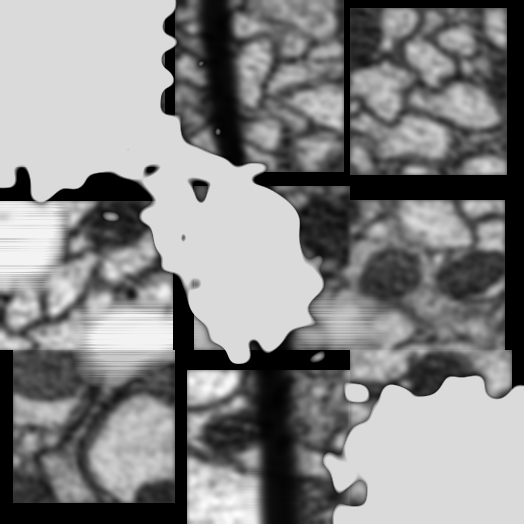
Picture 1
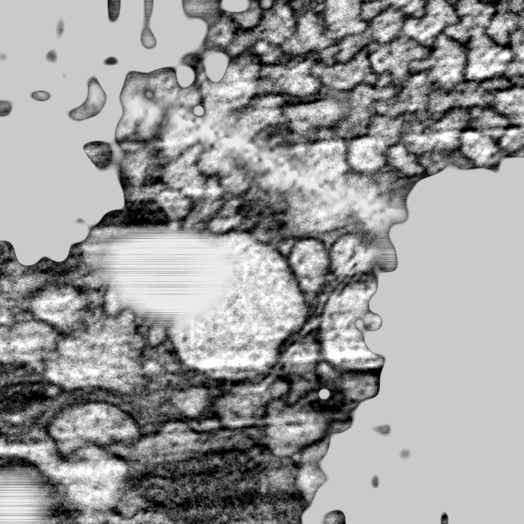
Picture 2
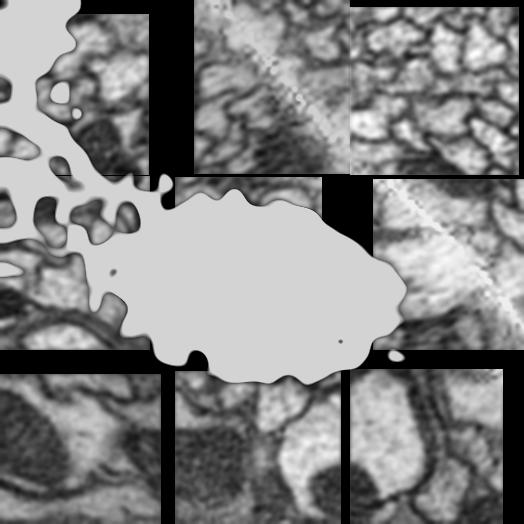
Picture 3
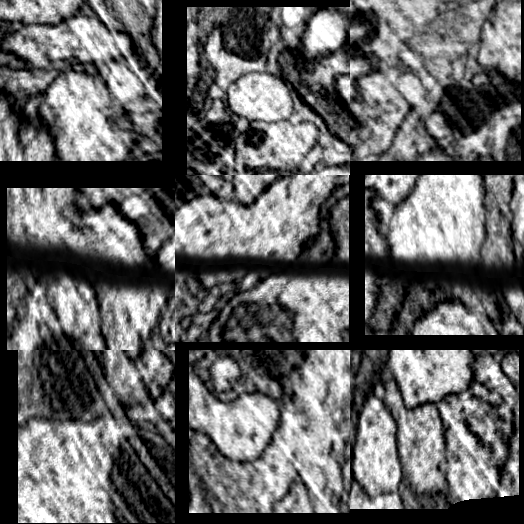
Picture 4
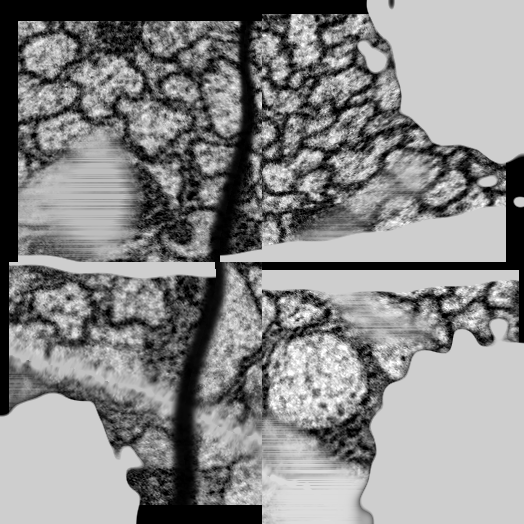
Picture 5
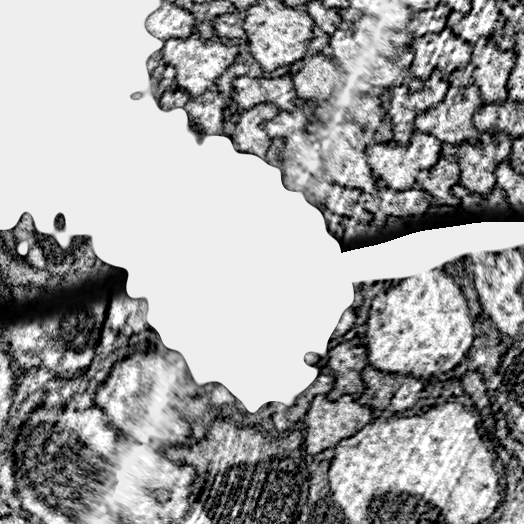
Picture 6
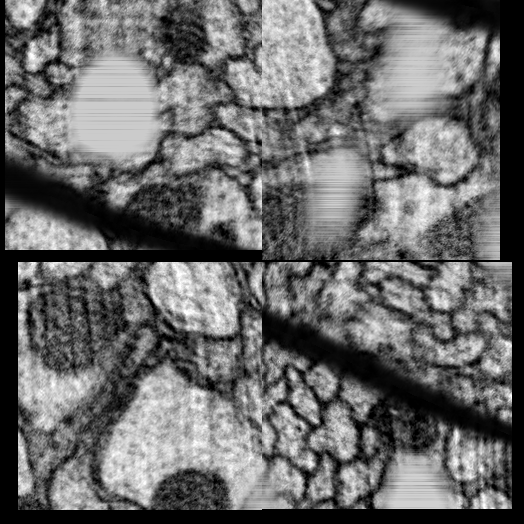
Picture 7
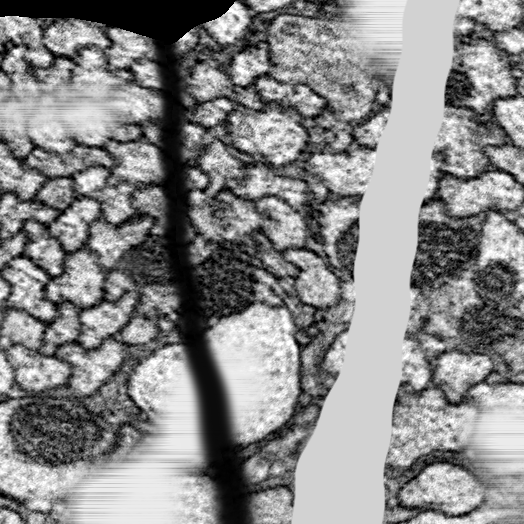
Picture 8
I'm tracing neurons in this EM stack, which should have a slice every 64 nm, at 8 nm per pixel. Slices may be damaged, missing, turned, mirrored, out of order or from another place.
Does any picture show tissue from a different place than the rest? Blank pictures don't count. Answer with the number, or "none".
4

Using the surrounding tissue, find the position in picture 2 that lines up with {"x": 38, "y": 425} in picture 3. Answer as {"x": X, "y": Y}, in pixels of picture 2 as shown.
{"x": 52, "y": 488}

